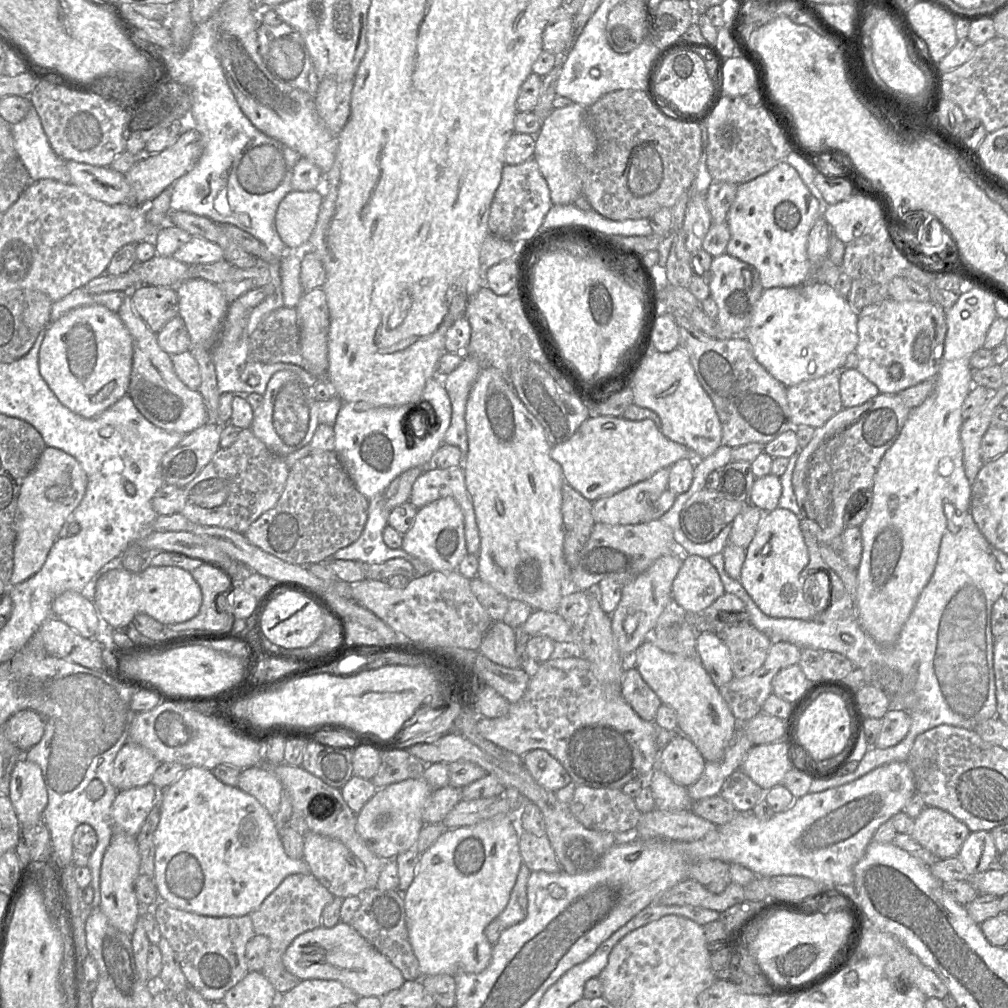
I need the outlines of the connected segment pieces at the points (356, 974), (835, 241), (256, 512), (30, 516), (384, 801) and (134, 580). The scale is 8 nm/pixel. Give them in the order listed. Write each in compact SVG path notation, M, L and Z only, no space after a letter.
M339 922L332 928L320 926L297 936L282 957L285 968L300 980L335 980L353 990L359 997L383 997L406 981L401 971L362 937L349 923Z
M779 162L765 174L738 184L735 199L725 221L730 231L726 253L753 266L758 271L764 290L774 287L794 287L809 282L832 283L838 270L841 269L846 244L831 231L828 257L824 264L814 267L807 256L808 234L821 216L823 207L824 204L814 197L798 172L787 162Z
M242 429L237 440L228 448L220 448L202 471L182 489L182 503L178 511L194 524L216 526L244 533L264 512L279 500L288 477L289 468L284 456L271 451L252 432Z
M45 448L20 489L14 519L14 566L8 586L26 581L41 569L67 517L82 501L87 483L87 474L73 456L58 448Z
M423 777L377 789L357 815L357 833L374 854L383 859L394 859L398 854L416 846L424 826L423 809L431 793L431 786Z
M149 566L139 573L119 567L99 578L94 603L107 627L122 631L138 614L147 614L164 625L188 621L200 610L202 591L193 576L180 567Z

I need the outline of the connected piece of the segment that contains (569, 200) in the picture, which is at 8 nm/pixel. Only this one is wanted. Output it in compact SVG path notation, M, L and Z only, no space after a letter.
M578 103L554 108L535 137L533 158L548 184L552 203L573 204L579 195L583 195L584 173L590 170L590 161L597 148L596 136L589 126L588 108Z

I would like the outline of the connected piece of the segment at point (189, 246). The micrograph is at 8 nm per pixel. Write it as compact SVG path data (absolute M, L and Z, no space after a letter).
M201 237L191 239L179 247L172 257L180 262L190 264L214 263L224 259L220 246Z

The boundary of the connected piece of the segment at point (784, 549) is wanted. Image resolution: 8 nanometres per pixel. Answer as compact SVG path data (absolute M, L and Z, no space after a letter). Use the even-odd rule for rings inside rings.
M777 507L763 513L758 530L746 549L740 583L759 609L767 616L781 619L813 620L817 604L804 609L806 597L814 589L816 580L805 578L802 586L802 571L809 563L808 549L801 530L801 519L790 510ZM808 584L811 590L807 591Z

